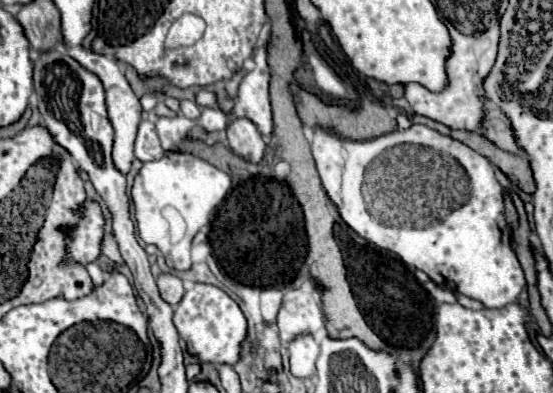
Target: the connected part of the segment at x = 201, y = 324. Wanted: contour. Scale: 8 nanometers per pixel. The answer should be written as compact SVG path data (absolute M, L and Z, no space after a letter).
M195 283L179 301L173 323L187 351L197 359L213 365L235 365L241 357L241 343L247 337L247 319L239 305L219 287Z

